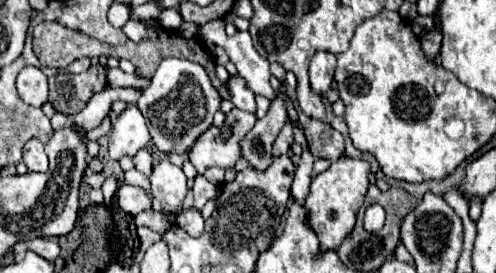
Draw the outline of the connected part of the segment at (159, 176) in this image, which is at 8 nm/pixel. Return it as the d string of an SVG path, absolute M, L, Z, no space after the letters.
M170 160L156 162L150 174L150 182L152 182L152 194L154 198L158 198L164 210L178 212L182 208L184 196L188 192L182 168L174 166Z

